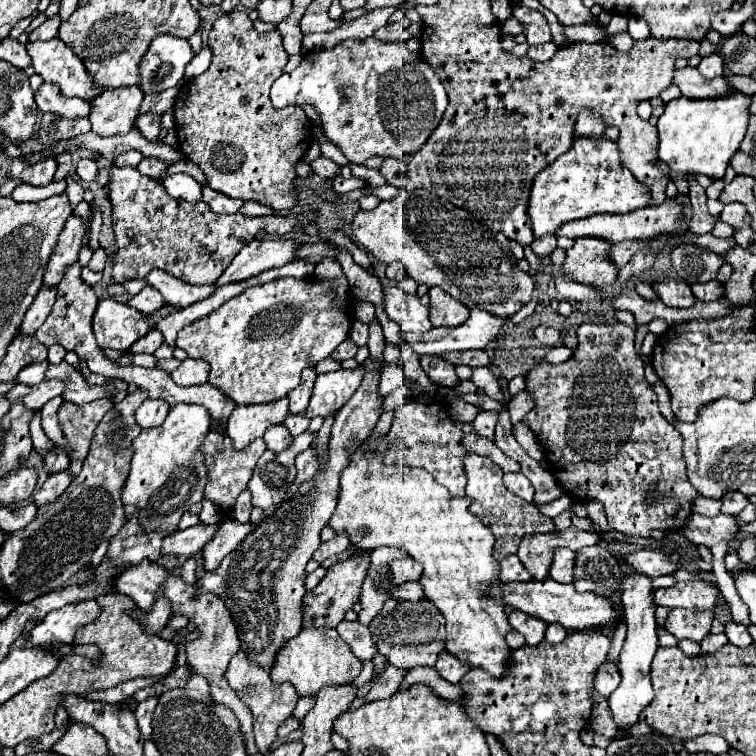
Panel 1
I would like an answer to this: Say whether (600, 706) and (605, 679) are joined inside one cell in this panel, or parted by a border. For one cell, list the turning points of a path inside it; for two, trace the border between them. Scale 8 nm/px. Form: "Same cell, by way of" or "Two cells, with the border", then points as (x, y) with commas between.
Two cells, with the border (594, 684), (595, 689), (599, 692), (599, 695), (603, 695), (604, 698), (608, 698)

